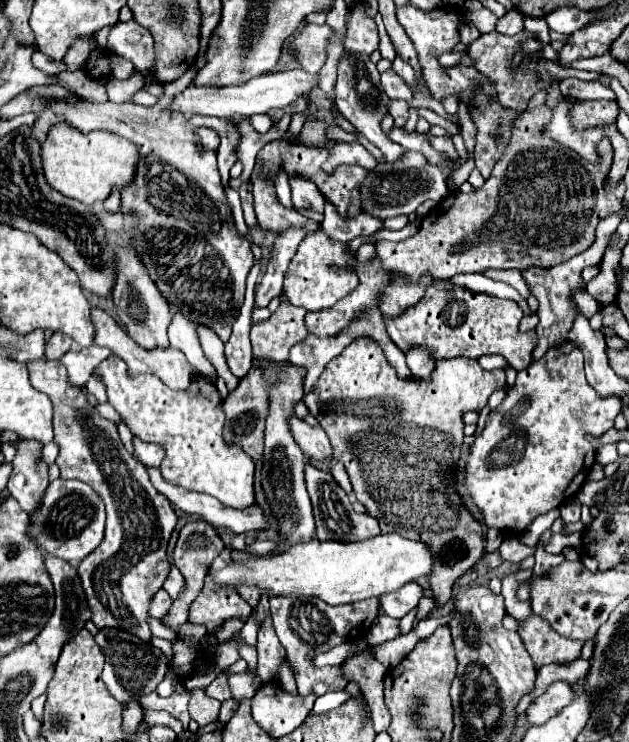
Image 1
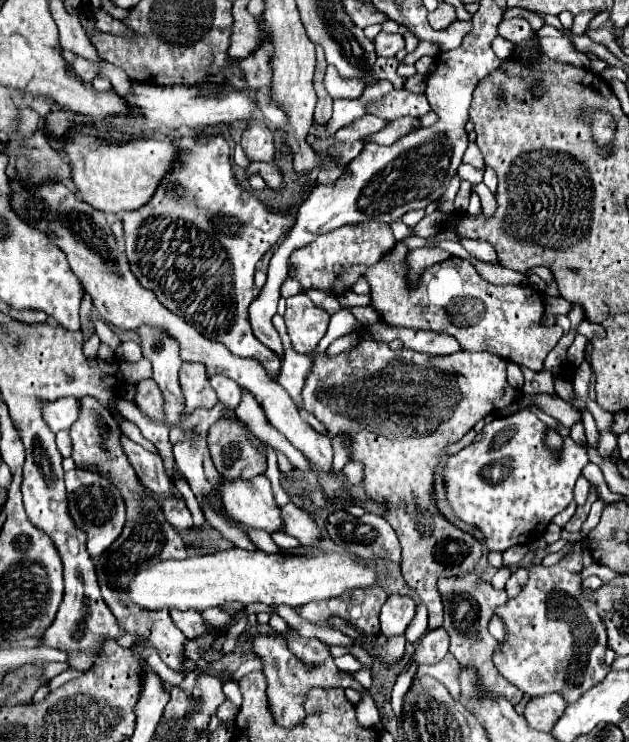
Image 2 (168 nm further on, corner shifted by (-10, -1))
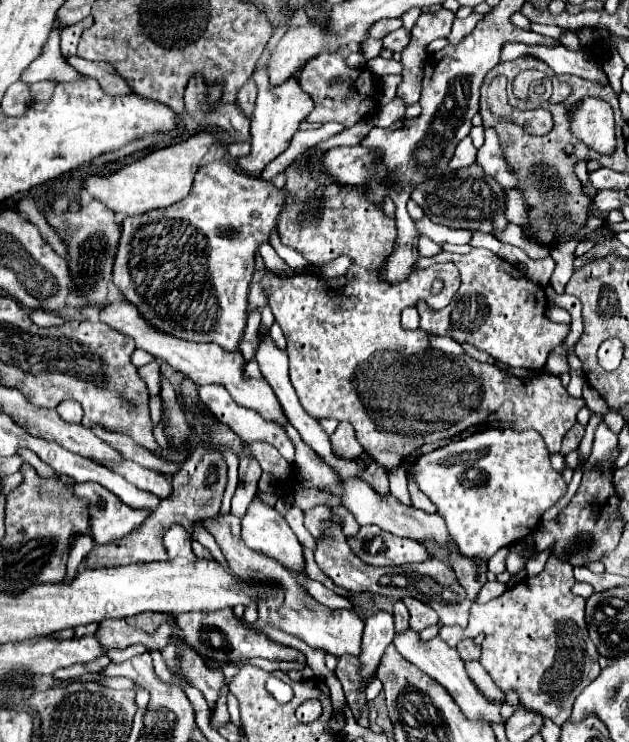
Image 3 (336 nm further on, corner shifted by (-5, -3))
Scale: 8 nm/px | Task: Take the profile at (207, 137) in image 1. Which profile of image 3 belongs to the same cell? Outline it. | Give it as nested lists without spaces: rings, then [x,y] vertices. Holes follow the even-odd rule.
[[[233,142],[227,146],[228,152],[234,158],[242,158],[249,154],[250,143],[248,142]]]

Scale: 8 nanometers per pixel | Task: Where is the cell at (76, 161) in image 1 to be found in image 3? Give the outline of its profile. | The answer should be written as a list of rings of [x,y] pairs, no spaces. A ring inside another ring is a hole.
[[[195,133],[185,141],[147,153],[145,157],[129,165],[123,165],[119,171],[111,175],[89,175],[85,177],[83,187],[89,191],[93,199],[101,201],[117,215],[141,215],[149,209],[163,209],[189,193],[193,185],[193,175],[197,173],[201,159],[207,153],[207,147],[217,139],[219,137],[213,133]]]

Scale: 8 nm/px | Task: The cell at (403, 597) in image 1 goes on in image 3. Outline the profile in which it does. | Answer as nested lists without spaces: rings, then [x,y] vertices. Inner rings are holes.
[[[377,611],[365,621],[363,631],[363,647],[361,647],[361,675],[363,679],[375,675],[375,667],[383,651],[393,643],[395,637],[395,615],[387,611]]]

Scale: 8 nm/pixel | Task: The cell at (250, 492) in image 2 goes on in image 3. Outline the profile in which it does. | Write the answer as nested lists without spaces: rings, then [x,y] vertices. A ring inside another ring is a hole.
[[[255,495],[255,499],[251,501],[245,517],[241,519],[241,537],[243,537],[245,545],[249,545],[251,549],[257,549],[257,551],[277,559],[285,567],[291,567],[295,571],[303,571],[305,563],[303,563],[303,553],[301,553],[299,539],[291,531],[285,517],[275,507],[267,505],[259,495]]]

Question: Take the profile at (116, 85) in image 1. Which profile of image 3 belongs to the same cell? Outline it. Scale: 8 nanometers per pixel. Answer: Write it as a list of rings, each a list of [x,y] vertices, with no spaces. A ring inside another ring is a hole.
[[[53,27],[49,37],[47,37],[47,43],[45,43],[45,49],[41,51],[41,57],[37,61],[33,61],[33,65],[29,65],[27,73],[21,75],[21,79],[25,83],[37,83],[37,81],[77,81],[77,77],[83,77],[81,73],[77,73],[61,55],[61,49],[59,49],[59,39],[61,37],[61,29],[59,27]]]

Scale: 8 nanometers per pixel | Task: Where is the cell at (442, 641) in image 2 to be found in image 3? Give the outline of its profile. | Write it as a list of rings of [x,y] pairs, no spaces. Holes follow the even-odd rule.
[[[555,555],[537,577],[527,577],[485,605],[473,605],[467,629],[441,627],[439,635],[449,647],[465,637],[485,633],[481,665],[495,685],[507,693],[515,691],[527,709],[543,713],[555,725],[563,725],[577,695],[599,675],[599,653],[593,645],[587,621],[585,599],[571,593],[575,585],[573,565]]]

